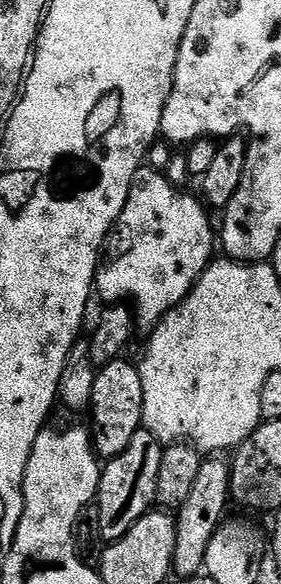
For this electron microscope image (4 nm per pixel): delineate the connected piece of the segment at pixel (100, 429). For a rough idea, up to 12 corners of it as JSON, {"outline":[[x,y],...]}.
{"outline":[[120,357],[96,370],[90,415],[100,460],[145,423],[141,373]]}

